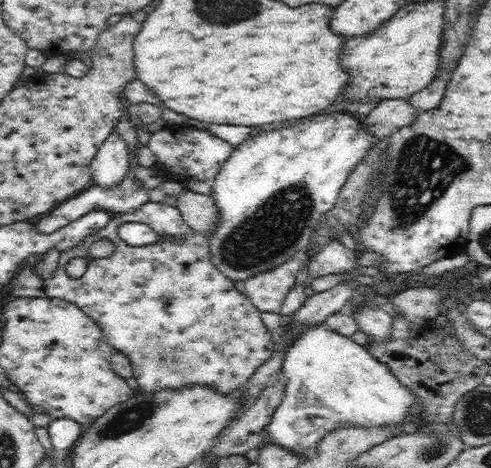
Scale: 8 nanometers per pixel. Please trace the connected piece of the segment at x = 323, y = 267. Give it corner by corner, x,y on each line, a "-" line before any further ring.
330,240
309,260
307,270
311,278
352,271
359,267
357,256
358,253
346,248
340,240

